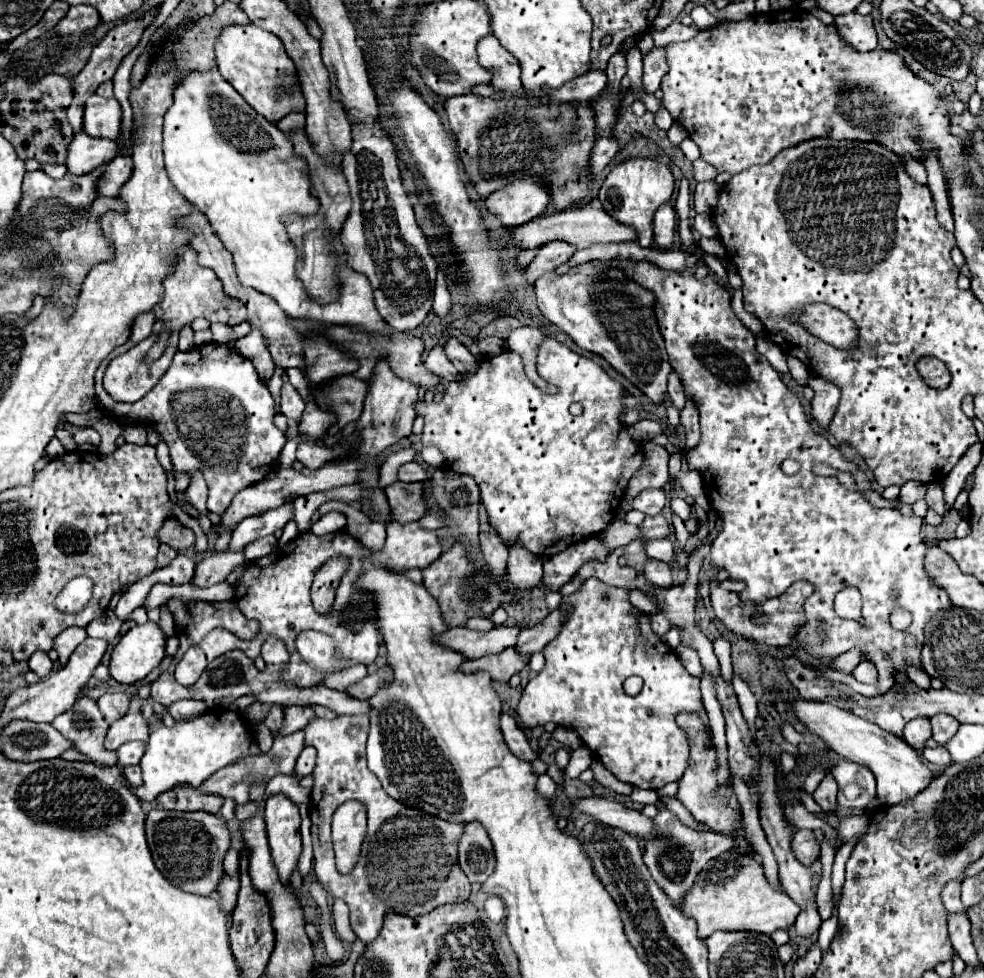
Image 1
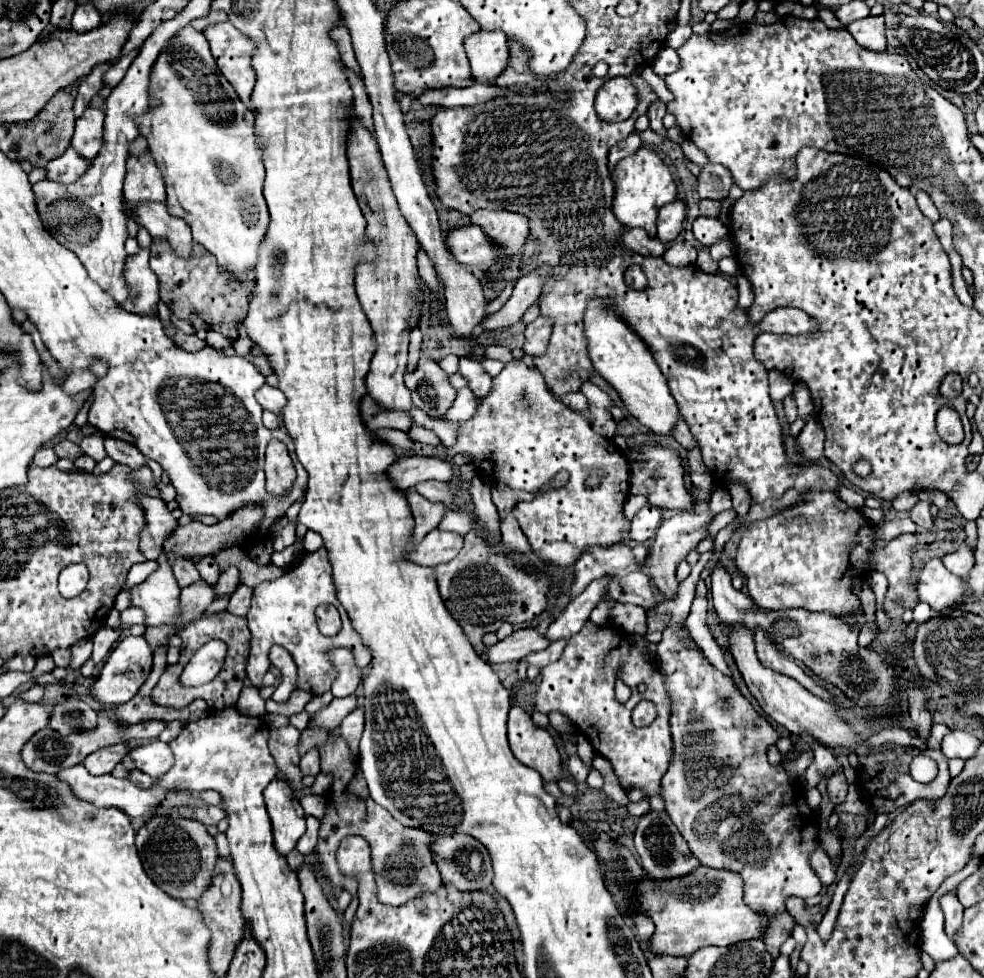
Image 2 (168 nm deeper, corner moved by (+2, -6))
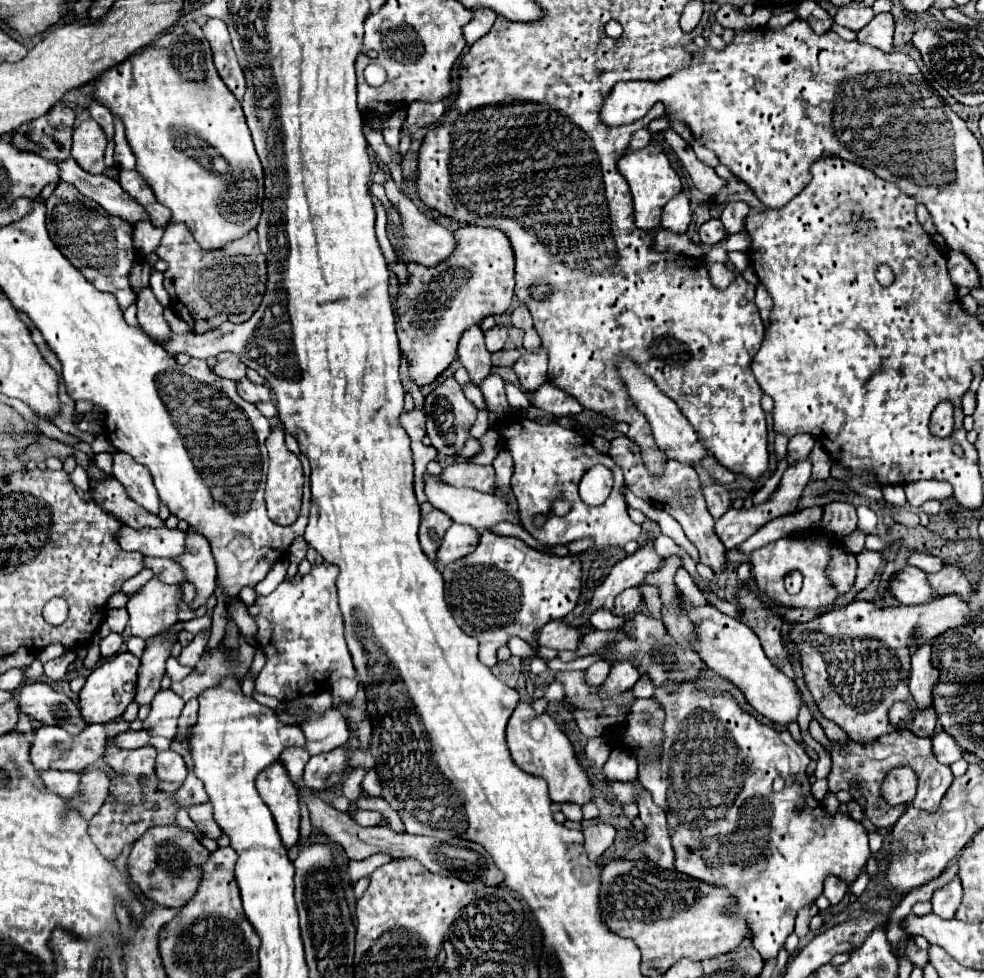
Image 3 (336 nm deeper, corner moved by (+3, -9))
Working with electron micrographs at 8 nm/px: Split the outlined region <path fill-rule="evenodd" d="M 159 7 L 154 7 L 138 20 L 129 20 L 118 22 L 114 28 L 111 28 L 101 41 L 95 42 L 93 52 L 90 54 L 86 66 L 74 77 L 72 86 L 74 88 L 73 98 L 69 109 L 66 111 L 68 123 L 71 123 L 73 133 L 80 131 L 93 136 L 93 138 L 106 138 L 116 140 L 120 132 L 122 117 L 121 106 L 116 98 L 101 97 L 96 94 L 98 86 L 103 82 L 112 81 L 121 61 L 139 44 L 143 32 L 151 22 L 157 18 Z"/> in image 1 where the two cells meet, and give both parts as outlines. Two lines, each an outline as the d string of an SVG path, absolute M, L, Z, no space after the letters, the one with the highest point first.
M154 7L149 12L146 12L144 16L138 20L129 20L118 22L118 25L115 25L114 28L111 28L106 36L101 39L101 41L95 42L93 45L93 52L90 54L89 61L86 63L86 66L79 72L77 76L74 77L72 86L74 88L73 98L69 109L66 111L66 116L68 118L68 123L71 123L73 133L78 133L82 131L83 127L83 116L84 116L84 105L86 100L89 99L89 96L95 94L98 86L103 82L112 81L114 74L116 73L117 68L121 64L121 61L139 44L143 32L147 26L151 25L151 22L157 18L159 14L159 7Z
M92 94L84 105L82 131L93 138L115 141L122 123L121 109L116 98Z

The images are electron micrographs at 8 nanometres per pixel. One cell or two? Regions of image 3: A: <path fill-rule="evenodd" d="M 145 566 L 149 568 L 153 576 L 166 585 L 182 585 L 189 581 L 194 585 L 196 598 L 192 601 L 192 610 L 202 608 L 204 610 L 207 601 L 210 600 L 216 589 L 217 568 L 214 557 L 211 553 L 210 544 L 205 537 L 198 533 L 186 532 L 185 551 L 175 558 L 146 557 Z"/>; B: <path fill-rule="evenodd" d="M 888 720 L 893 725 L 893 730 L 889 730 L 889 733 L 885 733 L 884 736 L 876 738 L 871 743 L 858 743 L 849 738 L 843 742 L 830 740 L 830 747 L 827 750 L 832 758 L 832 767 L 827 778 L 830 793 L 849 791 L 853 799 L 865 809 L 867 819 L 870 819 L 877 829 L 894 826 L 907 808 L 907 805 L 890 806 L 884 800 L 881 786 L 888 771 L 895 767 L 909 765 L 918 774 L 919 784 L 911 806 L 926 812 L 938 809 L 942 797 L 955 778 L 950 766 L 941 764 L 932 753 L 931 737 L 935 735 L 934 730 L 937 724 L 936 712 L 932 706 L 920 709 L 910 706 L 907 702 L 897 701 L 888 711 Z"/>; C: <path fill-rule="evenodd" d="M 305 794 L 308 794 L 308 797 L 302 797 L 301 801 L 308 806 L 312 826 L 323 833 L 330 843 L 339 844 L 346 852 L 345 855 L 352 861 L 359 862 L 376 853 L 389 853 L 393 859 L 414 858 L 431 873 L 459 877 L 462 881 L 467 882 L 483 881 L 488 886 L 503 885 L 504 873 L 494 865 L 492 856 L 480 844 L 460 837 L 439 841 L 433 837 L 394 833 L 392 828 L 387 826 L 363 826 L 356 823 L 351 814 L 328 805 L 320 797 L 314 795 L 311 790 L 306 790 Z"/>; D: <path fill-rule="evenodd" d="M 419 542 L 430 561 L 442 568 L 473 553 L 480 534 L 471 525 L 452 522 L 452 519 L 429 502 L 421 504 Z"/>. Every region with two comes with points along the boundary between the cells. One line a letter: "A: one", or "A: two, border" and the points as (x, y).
A: two, border (173, 558), (183, 572), (185, 580)
B: two, border (914, 707), (912, 709), (913, 716), (908, 727), (915, 734), (930, 738)
C: one
D: two, border (453, 522), (447, 528), (441, 540), (439, 549), (436, 552), (436, 562)

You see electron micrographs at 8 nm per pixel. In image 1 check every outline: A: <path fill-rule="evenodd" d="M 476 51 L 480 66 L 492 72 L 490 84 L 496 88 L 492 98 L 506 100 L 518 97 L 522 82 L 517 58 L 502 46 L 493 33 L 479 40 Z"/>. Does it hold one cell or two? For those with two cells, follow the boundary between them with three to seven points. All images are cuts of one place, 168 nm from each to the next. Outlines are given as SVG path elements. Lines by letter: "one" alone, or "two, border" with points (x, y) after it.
A: one

